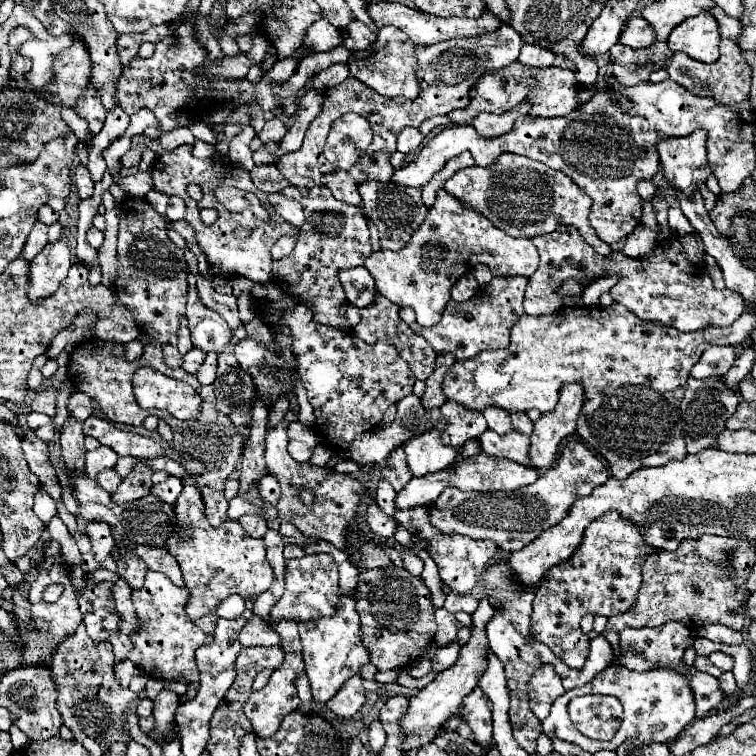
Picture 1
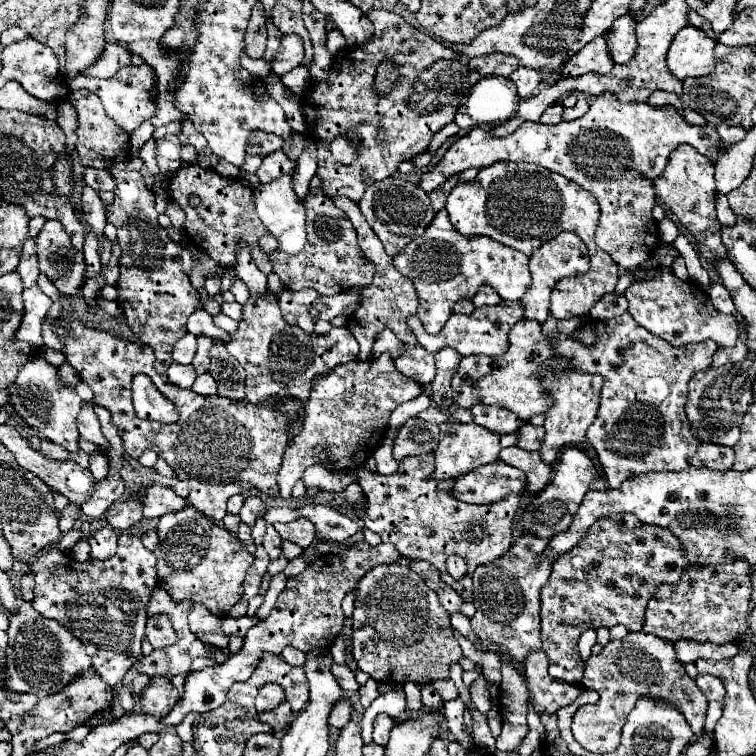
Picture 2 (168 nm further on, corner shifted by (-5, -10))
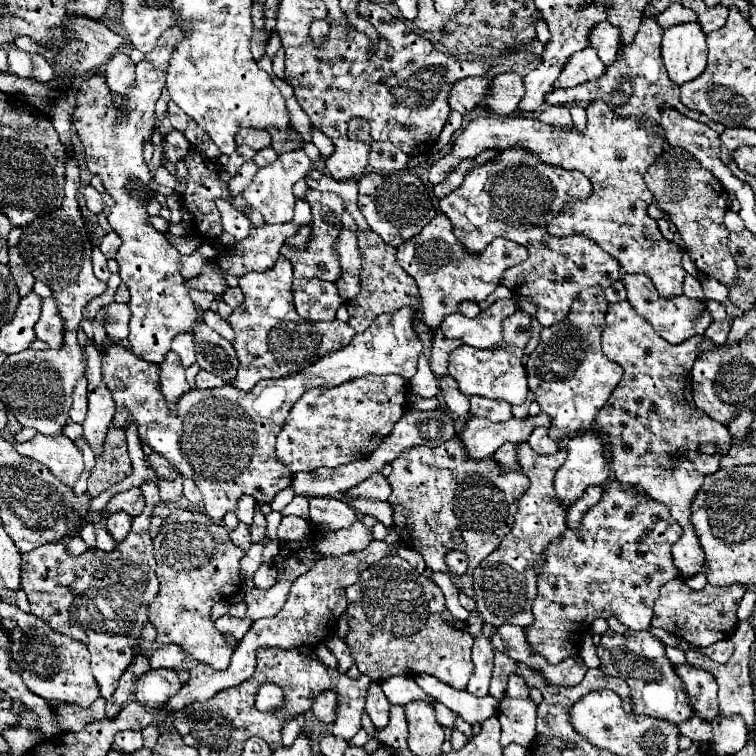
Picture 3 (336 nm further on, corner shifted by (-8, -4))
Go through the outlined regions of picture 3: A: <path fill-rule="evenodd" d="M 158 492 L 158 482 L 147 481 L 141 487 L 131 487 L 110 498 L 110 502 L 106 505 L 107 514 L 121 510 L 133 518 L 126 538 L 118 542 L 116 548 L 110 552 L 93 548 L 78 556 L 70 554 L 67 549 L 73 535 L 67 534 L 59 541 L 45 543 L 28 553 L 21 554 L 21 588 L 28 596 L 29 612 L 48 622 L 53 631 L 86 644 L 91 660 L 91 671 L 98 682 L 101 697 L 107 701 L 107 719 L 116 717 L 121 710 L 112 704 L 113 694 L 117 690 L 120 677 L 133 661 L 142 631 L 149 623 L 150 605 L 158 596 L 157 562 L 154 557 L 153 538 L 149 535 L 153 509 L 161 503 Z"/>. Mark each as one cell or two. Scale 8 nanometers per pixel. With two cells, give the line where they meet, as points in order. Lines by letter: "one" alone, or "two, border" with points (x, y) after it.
A: two, border (141, 487), (145, 506), (133, 518)

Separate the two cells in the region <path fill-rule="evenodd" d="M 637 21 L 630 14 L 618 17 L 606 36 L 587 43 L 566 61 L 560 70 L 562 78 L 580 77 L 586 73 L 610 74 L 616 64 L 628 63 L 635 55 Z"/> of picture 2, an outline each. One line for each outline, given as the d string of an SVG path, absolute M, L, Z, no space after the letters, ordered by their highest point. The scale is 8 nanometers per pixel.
M630 14L618 17L606 34L607 52L615 64L628 63L635 55L637 41L635 26L637 21Z
M599 36L569 58L560 74L562 78L580 77L586 73L610 74L615 65L607 52L606 36Z

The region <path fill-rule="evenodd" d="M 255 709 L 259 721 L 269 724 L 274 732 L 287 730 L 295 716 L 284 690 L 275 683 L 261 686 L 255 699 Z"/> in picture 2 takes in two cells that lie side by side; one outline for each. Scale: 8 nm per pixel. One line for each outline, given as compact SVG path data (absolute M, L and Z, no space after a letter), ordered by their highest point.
M267 683L261 686L255 699L256 714L273 711L277 706L286 700L284 690L275 683Z
M283 700L283 703L279 704L273 711L258 714L257 717L262 723L269 724L273 728L274 732L285 731L288 729L288 725L294 718L291 707L288 701Z

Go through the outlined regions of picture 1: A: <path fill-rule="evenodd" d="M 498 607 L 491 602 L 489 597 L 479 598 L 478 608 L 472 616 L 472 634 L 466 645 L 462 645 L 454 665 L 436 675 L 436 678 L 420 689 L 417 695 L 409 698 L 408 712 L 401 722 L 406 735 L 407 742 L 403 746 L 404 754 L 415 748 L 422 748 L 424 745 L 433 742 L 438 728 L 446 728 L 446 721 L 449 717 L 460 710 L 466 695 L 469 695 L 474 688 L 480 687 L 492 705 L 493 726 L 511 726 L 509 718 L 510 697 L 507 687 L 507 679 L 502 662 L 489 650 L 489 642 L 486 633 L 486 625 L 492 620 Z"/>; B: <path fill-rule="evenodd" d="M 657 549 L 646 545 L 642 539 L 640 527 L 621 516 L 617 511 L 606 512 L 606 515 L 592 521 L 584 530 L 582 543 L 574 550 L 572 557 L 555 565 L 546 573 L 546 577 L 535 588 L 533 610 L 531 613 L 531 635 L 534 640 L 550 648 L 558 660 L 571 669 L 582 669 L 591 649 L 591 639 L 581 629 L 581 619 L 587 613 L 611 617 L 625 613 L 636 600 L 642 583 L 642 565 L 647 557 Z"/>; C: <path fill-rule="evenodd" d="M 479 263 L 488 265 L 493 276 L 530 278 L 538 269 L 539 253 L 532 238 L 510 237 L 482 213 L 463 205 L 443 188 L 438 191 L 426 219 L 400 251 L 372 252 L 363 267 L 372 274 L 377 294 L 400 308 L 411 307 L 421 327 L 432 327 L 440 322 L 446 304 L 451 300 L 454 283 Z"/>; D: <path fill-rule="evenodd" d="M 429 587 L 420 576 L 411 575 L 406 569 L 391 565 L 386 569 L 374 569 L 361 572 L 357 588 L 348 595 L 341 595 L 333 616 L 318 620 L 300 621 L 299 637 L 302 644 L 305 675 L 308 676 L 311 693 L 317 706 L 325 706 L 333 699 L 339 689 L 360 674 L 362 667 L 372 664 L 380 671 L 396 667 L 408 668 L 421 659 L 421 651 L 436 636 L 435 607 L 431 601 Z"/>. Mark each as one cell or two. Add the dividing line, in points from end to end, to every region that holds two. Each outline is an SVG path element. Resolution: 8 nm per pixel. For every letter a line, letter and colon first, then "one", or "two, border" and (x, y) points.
A: two, border (489, 650), (486, 670), (479, 678), (477, 685)
B: one
C: one
D: two, border (356, 589), (355, 608), (362, 633), (361, 643), (367, 649), (371, 663)

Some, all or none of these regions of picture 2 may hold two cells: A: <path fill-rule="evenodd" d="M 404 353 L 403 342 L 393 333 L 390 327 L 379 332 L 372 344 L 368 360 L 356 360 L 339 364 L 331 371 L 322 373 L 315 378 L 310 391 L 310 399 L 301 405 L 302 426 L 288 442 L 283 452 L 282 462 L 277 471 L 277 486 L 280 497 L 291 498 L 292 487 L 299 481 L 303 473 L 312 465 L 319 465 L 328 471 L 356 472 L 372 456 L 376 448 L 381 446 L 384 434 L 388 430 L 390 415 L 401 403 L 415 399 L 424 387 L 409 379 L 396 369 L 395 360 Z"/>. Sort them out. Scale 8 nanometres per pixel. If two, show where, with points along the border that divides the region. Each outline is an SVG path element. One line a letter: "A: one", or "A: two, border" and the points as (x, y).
A: two, border (368, 360), (372, 361), (381, 354), (386, 353), (394, 361)

